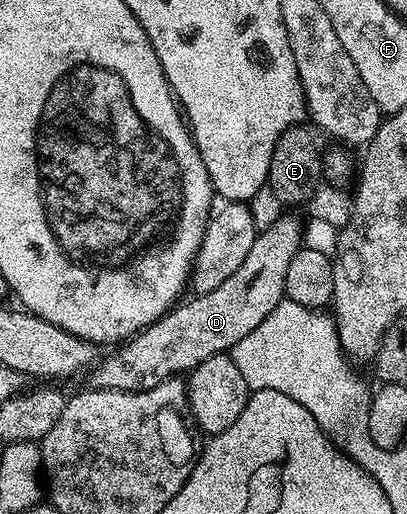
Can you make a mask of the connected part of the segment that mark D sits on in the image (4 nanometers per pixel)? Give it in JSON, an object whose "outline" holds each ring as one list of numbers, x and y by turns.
{"outline":[[281,217,269,227,258,232,249,247,249,252,235,273,225,279,217,289,211,292,196,294,191,301,184,300,168,310,153,324,124,340,107,358,100,360,90,370,90,384,96,389,113,391,141,391,156,386,165,378,189,373,213,354,228,352,249,335,253,328,259,326,273,309,283,300,285,276,289,271,289,262,302,246,302,222,295,217]]}

